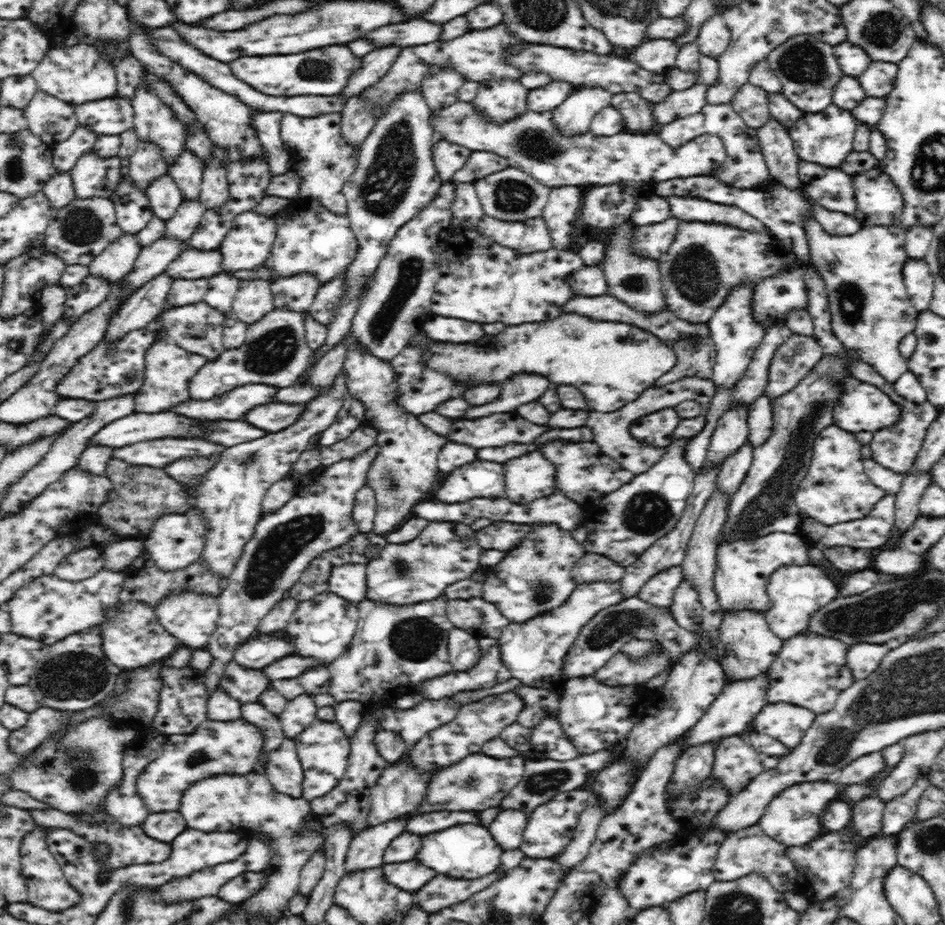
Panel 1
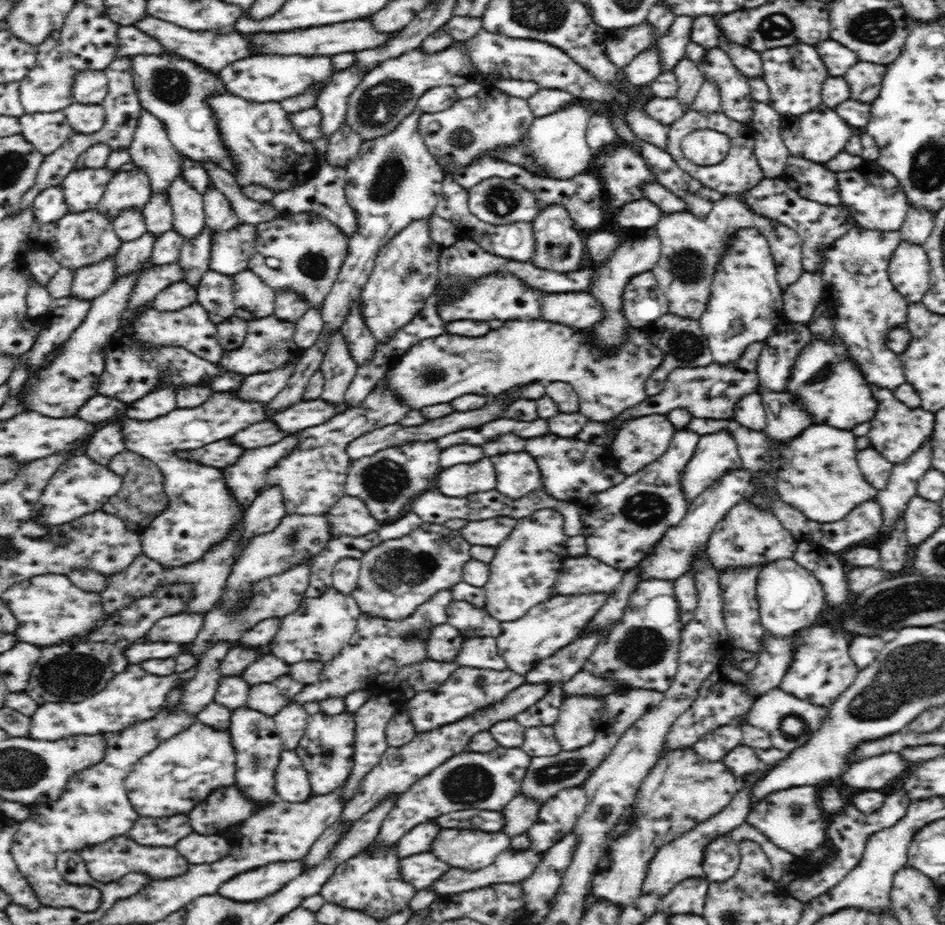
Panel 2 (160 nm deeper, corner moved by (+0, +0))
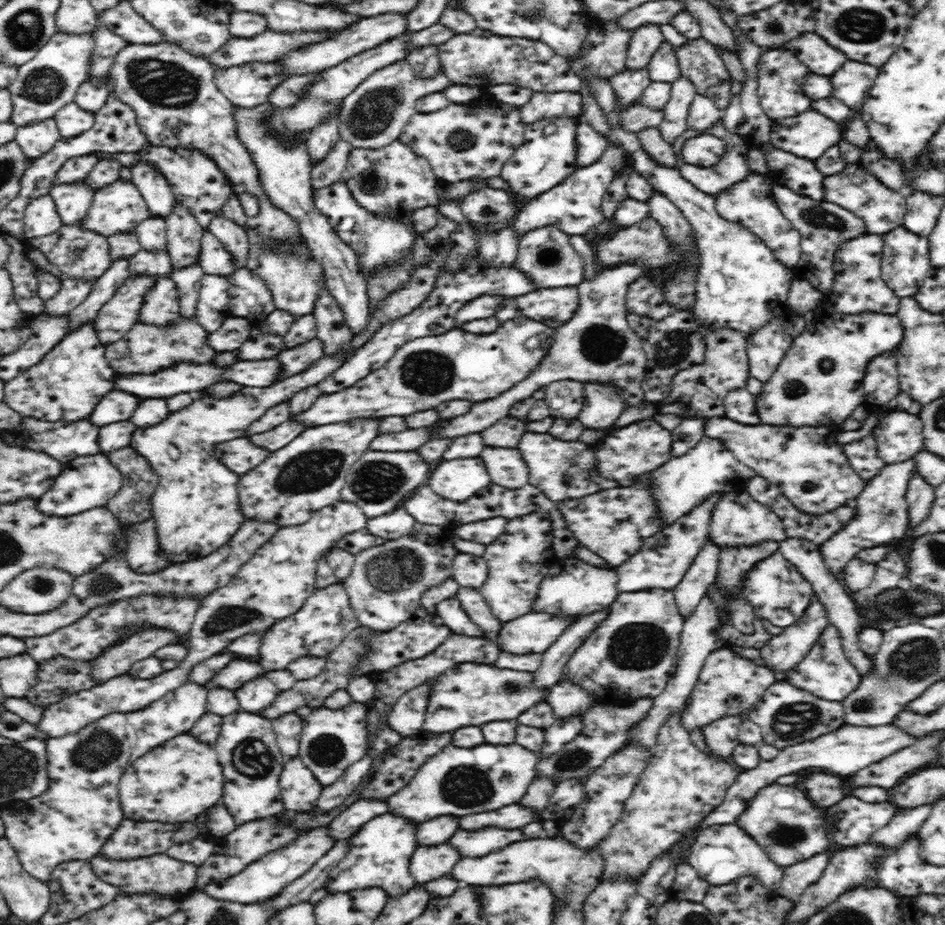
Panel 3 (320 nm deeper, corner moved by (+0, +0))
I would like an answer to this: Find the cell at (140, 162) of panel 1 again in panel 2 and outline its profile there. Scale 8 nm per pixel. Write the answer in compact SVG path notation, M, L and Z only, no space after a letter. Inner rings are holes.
M135 168L131 171L117 171L108 181L95 208L106 218L113 220L128 208L143 210L151 194L150 179L143 170Z

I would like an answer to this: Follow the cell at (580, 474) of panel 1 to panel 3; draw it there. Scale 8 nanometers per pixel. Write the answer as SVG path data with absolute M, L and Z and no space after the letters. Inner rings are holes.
M526 432L518 444L520 454L528 464L528 482L534 484L540 492L544 492L554 502L564 499L588 496L592 492L618 487L617 481L598 476L594 468L594 448L586 446L584 442L564 442L556 440L550 434L532 434Z

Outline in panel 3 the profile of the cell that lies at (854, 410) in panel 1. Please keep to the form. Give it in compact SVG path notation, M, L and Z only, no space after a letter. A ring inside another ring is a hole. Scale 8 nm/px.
M826 304L805 314L805 329L797 336L784 355L772 378L764 383L764 388L756 397L756 408L760 423L774 426L828 426L840 425L858 406L864 404L863 379L866 366L872 358L883 353L896 351L903 341L903 326L896 315L862 312L862 314L840 314Z

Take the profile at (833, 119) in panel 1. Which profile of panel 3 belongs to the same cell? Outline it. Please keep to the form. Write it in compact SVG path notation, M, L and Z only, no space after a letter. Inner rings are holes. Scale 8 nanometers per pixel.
M807 110L790 118L773 119L769 142L774 147L813 161L830 146L838 145L843 131L835 120Z

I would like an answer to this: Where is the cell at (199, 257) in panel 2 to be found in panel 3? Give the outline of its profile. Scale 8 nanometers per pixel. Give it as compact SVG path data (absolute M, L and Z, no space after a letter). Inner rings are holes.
M199 261L193 266L172 271L168 276L178 288L180 316L184 318L195 317L201 281L204 276L204 271L202 271Z

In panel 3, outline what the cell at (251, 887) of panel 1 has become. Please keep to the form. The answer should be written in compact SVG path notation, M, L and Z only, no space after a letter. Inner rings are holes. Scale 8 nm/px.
M328 826L306 831L298 835L295 841L289 842L276 852L252 862L240 874L206 885L203 891L214 900L239 902L240 904L262 903L264 900L279 895L290 882L308 872L311 866L314 866L320 858L329 852L334 843L334 837L330 835Z

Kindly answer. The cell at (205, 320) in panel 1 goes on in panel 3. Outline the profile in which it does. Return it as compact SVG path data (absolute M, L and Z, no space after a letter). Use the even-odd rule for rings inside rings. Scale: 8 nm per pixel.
M179 318L168 326L154 326L137 323L124 338L105 345L105 357L116 376L148 375L161 372L164 368L172 368L178 362L206 364L211 362L218 352L207 343L209 332L198 324L196 318Z

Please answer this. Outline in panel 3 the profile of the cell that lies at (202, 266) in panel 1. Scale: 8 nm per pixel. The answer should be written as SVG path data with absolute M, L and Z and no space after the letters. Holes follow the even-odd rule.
M136 275L128 278L100 308L94 328L102 344L107 345L124 338L125 333L138 323L144 295L156 284L158 278L162 277Z

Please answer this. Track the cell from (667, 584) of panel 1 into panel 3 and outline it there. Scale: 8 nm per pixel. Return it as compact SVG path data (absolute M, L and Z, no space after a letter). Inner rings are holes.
M656 588L656 590L622 592L616 597L616 600L610 604L606 618L588 635L588 638L584 639L584 642L580 643L580 646L578 646L578 648L571 654L568 662L564 665L561 680L569 680L569 682L572 684L577 684L580 688L583 688L588 694L593 694L593 696L595 696L594 703L628 706L628 704L631 704L634 700L644 698L644 696L654 699L659 694L662 694L662 691L667 686L667 682L673 678L674 673L676 672L675 668L677 667L678 662L677 650L681 639L684 621L685 618L680 614L672 590Z

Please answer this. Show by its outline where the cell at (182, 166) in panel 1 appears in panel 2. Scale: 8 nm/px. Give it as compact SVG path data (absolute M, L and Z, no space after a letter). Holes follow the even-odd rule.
M181 176L170 183L168 195L172 207L173 229L185 241L194 239L205 226L203 195Z

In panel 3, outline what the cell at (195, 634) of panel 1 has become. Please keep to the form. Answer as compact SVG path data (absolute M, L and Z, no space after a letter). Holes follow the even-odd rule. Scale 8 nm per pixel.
M148 628L135 632L130 638L108 648L94 662L89 674L95 682L106 682L129 672L130 667L140 660L154 656L156 650L172 644L177 634L165 628Z

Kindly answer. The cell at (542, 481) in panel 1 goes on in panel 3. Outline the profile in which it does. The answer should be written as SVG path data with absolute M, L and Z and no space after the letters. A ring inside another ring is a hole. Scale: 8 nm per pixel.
M486 446L480 458L484 460L494 484L504 488L520 488L528 482L528 468L518 450Z

